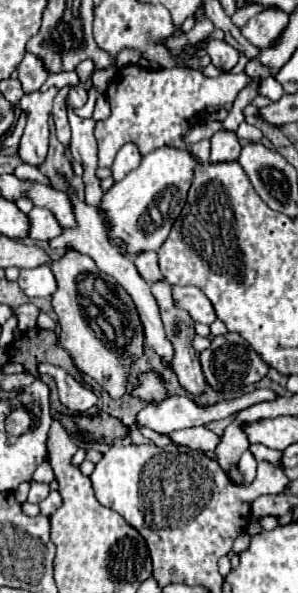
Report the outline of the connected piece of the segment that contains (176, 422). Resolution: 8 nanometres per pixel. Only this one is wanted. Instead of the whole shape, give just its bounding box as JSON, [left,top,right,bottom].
[137,389,277,435]

